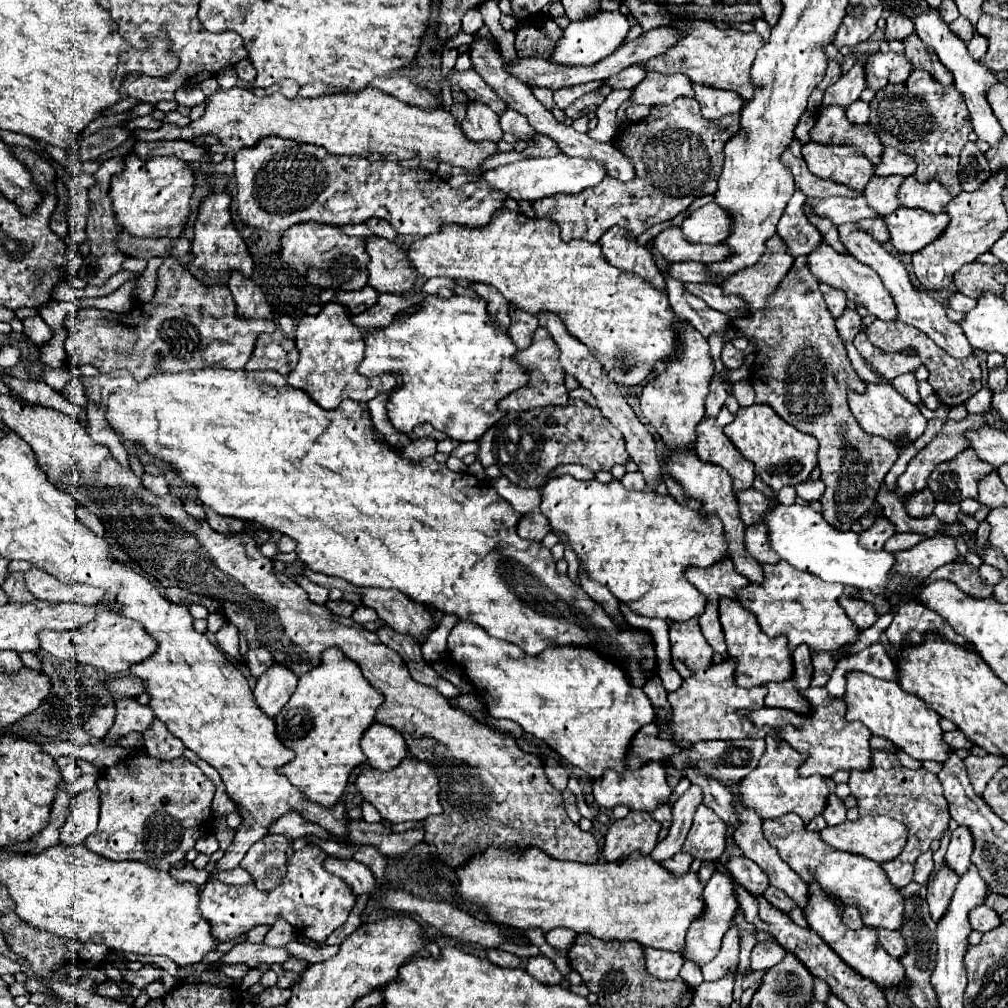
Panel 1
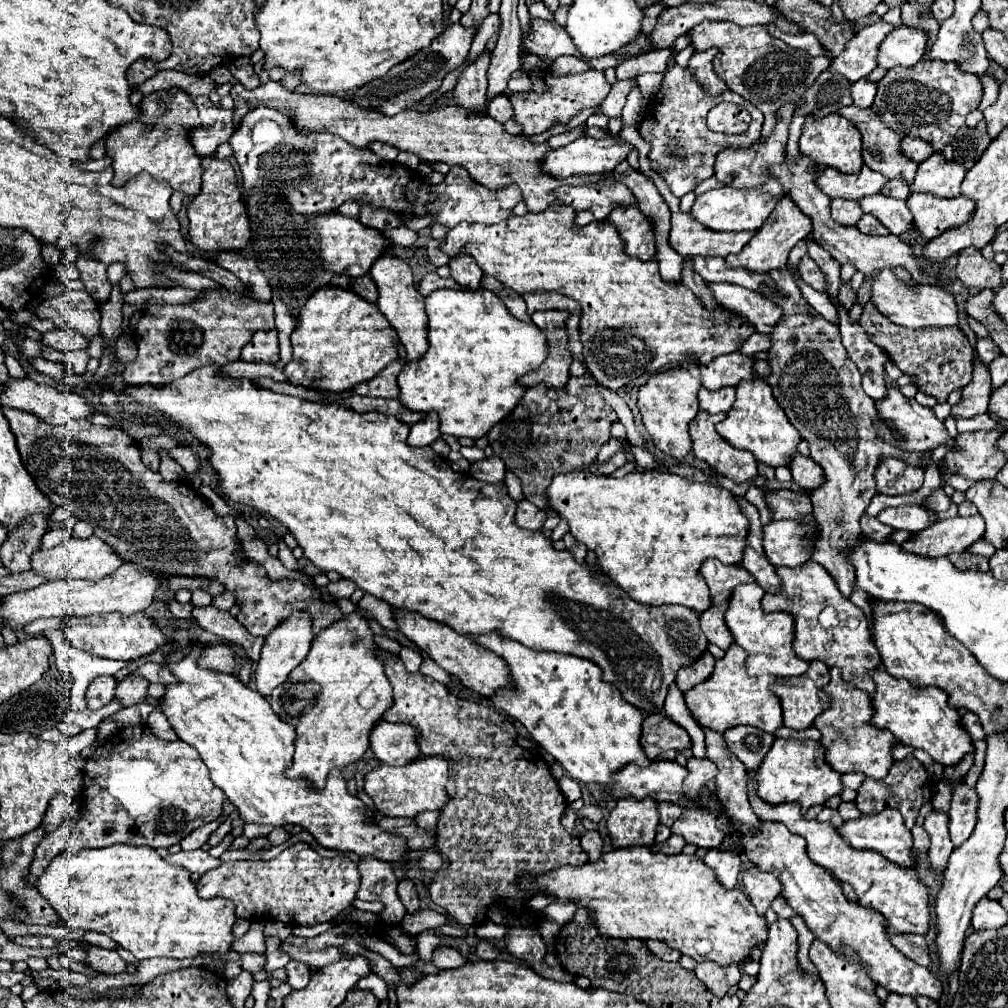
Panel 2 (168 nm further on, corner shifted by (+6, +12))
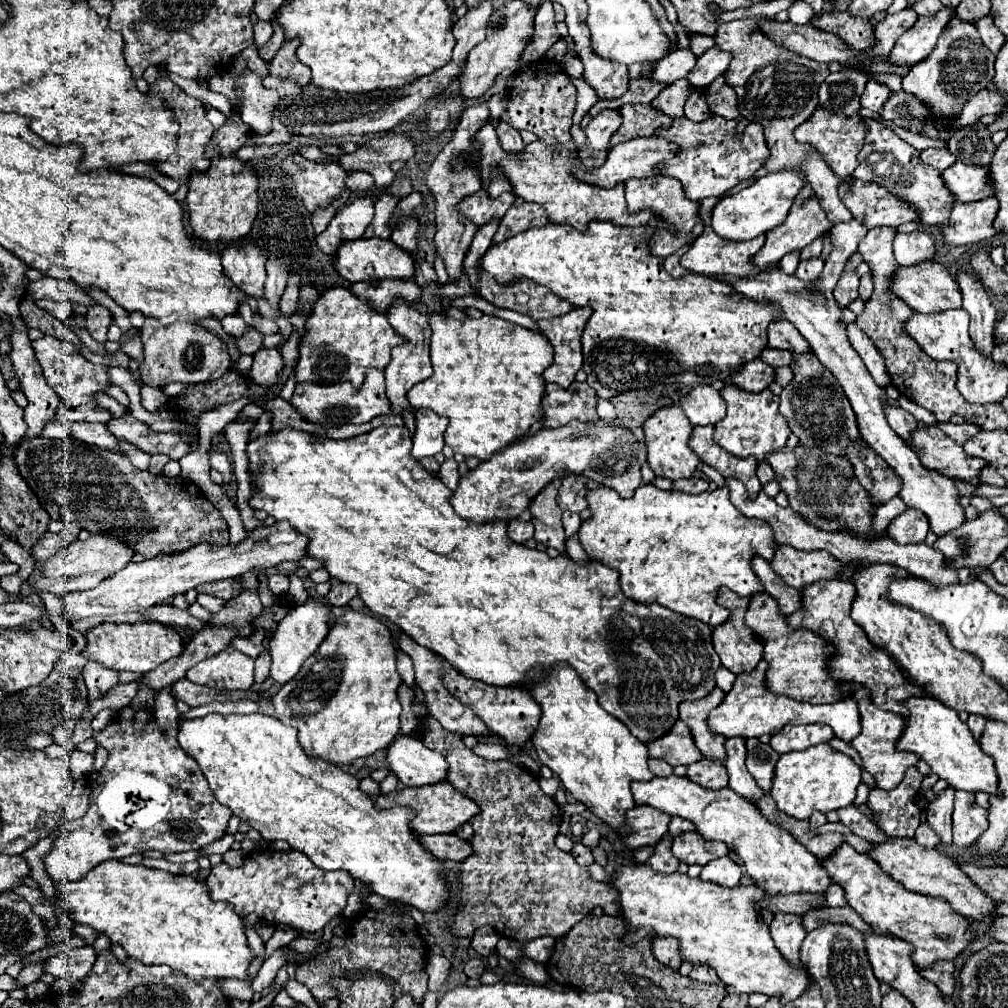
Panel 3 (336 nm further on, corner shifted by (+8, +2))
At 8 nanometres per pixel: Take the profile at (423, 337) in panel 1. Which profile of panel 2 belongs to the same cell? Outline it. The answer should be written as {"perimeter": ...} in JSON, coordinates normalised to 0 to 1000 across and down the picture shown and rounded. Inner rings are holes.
{"perimeter":[[[432,288],[422,296],[422,304],[426,313],[426,347],[418,359],[404,361],[398,367],[394,375],[398,387],[396,397],[412,409],[436,409],[439,431],[473,437],[481,433],[493,417],[499,417],[499,413],[511,407],[511,401],[515,401],[521,389],[515,375],[539,361],[543,355],[543,335],[529,319],[509,315],[497,296],[485,288]]]}

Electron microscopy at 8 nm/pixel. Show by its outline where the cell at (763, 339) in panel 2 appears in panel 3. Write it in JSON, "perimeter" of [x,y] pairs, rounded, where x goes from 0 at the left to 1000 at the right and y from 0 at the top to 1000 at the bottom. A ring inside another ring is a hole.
{"perimeter":[[[759,345],[759,347],[755,349],[755,355],[757,355],[763,363],[767,363],[767,365],[771,365],[771,363],[783,363],[783,361],[785,361],[785,349],[781,349],[781,347]]]}

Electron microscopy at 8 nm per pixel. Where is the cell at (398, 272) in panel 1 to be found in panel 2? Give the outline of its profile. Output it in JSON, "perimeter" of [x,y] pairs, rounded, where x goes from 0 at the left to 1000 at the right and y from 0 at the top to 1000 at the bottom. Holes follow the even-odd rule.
{"perimeter":[[[382,250],[368,266],[366,270],[376,286],[376,298],[374,304],[380,310],[380,313],[386,317],[386,321],[394,327],[398,341],[402,343],[402,357],[404,359],[416,359],[424,349],[424,312],[422,312],[422,300],[418,290],[412,286],[410,272],[406,262],[396,258],[394,254]]]}

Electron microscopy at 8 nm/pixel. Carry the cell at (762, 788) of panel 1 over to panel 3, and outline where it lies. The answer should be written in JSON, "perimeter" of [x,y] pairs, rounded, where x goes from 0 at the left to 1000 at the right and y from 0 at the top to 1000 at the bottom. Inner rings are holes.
{"perimeter":[[[811,738],[797,746],[781,746],[773,750],[763,788],[775,806],[787,812],[803,812],[807,804],[818,808],[846,798],[854,774],[852,766],[854,762],[842,750],[826,744],[822,738]]]}

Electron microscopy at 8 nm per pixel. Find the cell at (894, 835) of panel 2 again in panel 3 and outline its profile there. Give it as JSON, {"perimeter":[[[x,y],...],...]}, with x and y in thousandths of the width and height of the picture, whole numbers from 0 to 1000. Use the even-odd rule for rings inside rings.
{"perimeter":[[[884,829],[878,835],[868,837],[862,843],[862,851],[866,851],[876,861],[876,865],[880,865],[886,873],[894,875],[900,883],[934,891],[941,895],[943,901],[953,909],[973,911],[973,909],[983,909],[987,905],[987,895],[981,889],[977,889],[977,885],[971,883],[949,857],[945,857],[936,845],[928,841],[922,843],[912,839],[906,831]]]}

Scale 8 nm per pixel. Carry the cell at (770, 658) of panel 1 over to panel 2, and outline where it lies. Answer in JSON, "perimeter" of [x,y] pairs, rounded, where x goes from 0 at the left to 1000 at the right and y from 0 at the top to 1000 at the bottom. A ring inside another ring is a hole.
{"perimeter":[[[749,577],[731,581],[723,597],[723,605],[719,607],[719,615],[729,637],[743,647],[743,653],[739,655],[743,671],[769,669],[775,673],[783,673],[783,671],[799,669],[803,663],[803,657],[795,655],[787,645],[789,613],[779,607],[767,607],[767,609],[757,607],[757,601],[755,601],[757,591],[759,591],[759,585],[753,583]]]}

